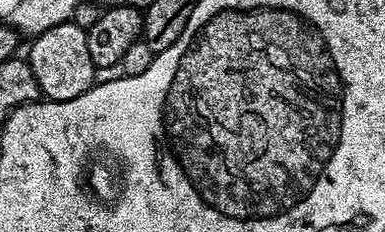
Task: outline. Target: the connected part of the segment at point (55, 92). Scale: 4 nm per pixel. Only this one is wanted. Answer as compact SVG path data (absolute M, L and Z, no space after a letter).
M71 21L54 25L46 33L31 40L32 48L26 54L26 60L32 67L34 77L40 86L40 94L48 101L70 101L93 86L95 65L90 61L90 48L86 46L87 30Z

